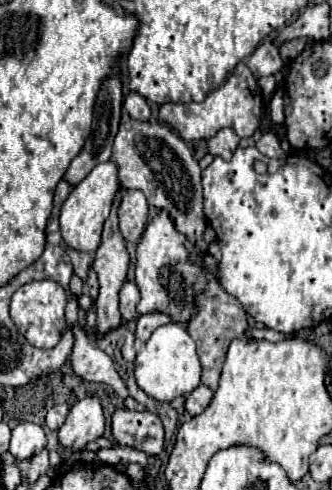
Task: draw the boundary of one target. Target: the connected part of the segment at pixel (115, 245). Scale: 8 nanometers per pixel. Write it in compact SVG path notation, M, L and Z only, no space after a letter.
M121 190L115 194L113 198L113 208L111 208L111 214L109 218L105 220L105 228L103 228L103 242L101 246L97 248L97 254L95 254L95 262L93 262L93 268L99 276L99 296L97 296L97 326L95 326L95 334L97 336L103 336L115 328L119 328L123 324L123 318L119 314L119 290L121 290L121 284L127 280L127 270L129 270L129 254L127 254L127 248L125 248L125 240L119 232L119 224L117 224L117 208L121 204Z

